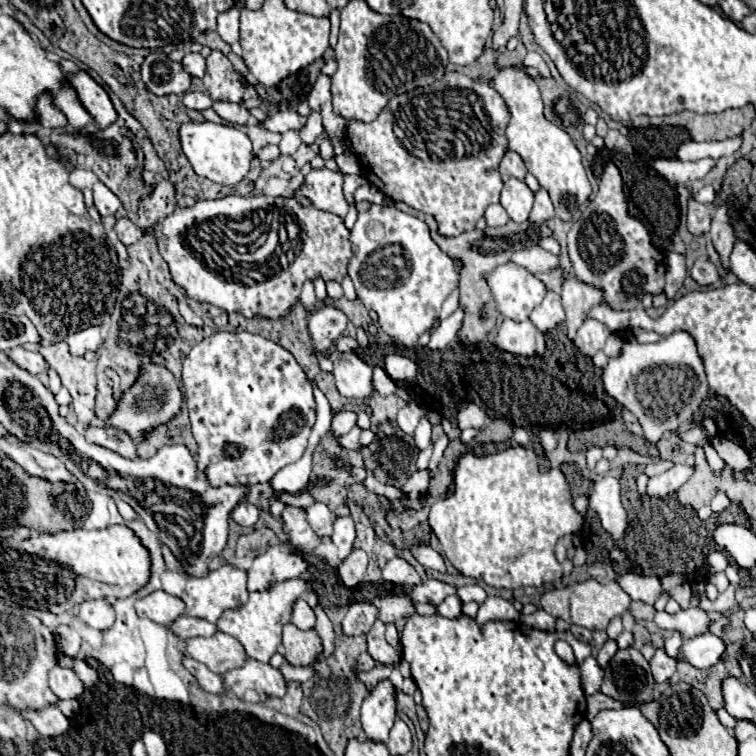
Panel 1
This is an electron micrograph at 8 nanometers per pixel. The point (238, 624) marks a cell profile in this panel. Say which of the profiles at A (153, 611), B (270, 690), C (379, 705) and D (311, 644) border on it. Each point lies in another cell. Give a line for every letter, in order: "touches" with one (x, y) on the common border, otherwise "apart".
A: apart
B: touches (258, 661)
C: apart
D: touches (281, 634)

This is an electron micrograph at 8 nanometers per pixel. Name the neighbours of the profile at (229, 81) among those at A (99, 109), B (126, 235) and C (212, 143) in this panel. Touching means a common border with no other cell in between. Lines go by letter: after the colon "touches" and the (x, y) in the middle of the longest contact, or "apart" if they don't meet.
A: apart
B: apart
C: apart

